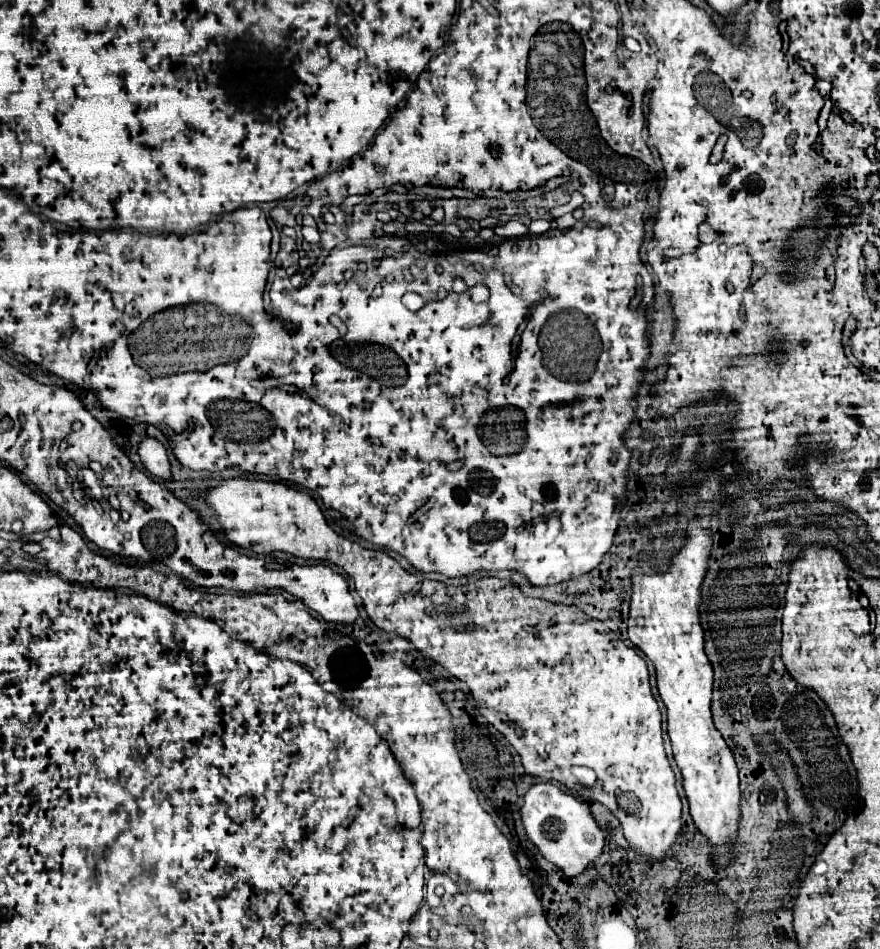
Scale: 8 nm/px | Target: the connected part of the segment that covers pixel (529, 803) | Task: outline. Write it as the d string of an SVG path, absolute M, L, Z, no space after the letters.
M550 782L534 784L524 796L520 812L528 838L548 862L564 870L568 876L578 876L584 872L584 868L590 866L604 848L604 832L594 822L590 806L582 804L578 798L562 792Z

